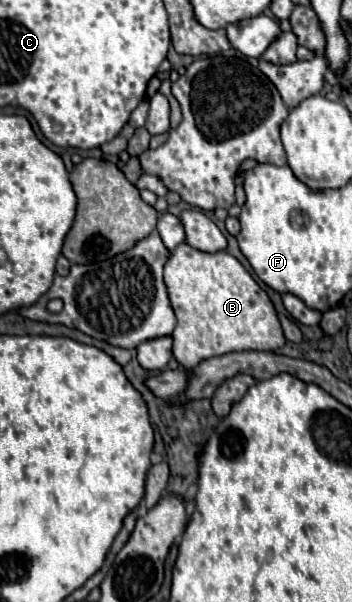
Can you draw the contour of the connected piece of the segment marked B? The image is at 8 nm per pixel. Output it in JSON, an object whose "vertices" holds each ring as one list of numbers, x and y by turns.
{"vertices":[[182,243,164,265,164,283,178,321,172,333,172,353,184,369,230,351,274,351,284,347,286,339,272,301,230,253,204,253]]}

